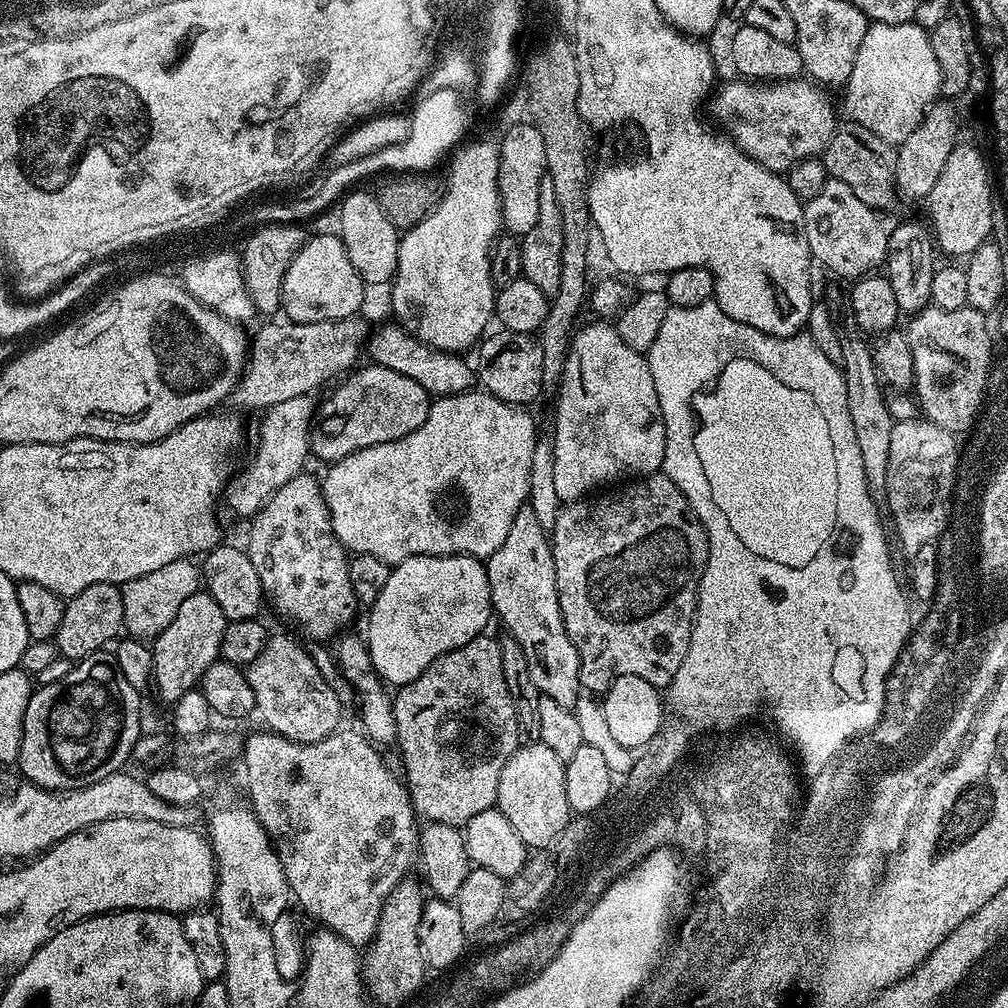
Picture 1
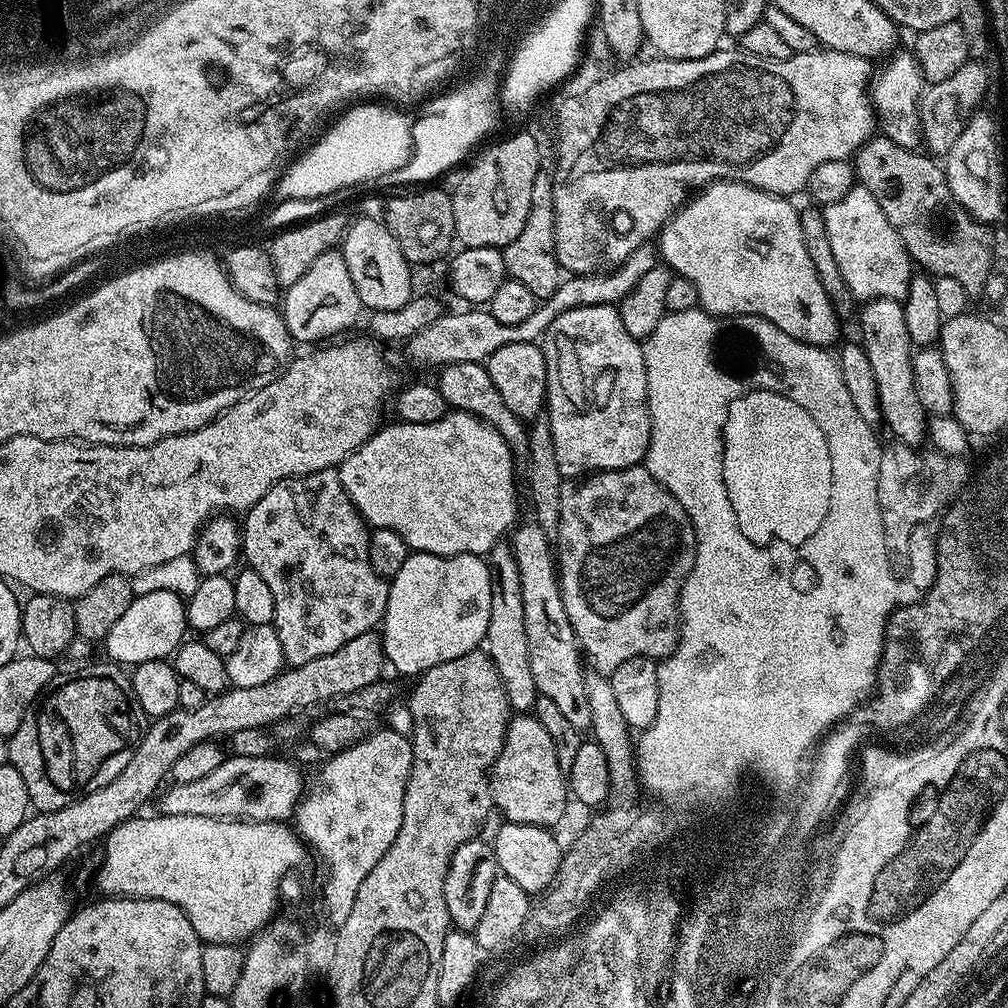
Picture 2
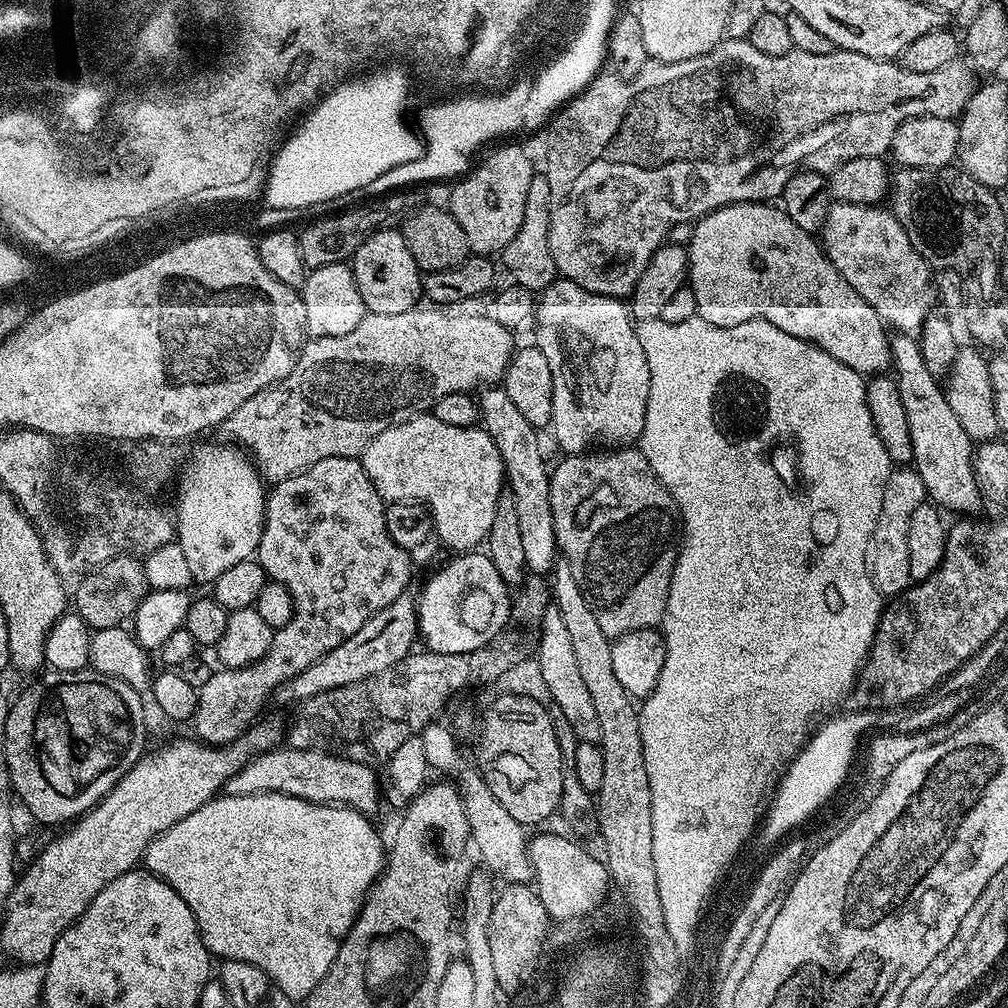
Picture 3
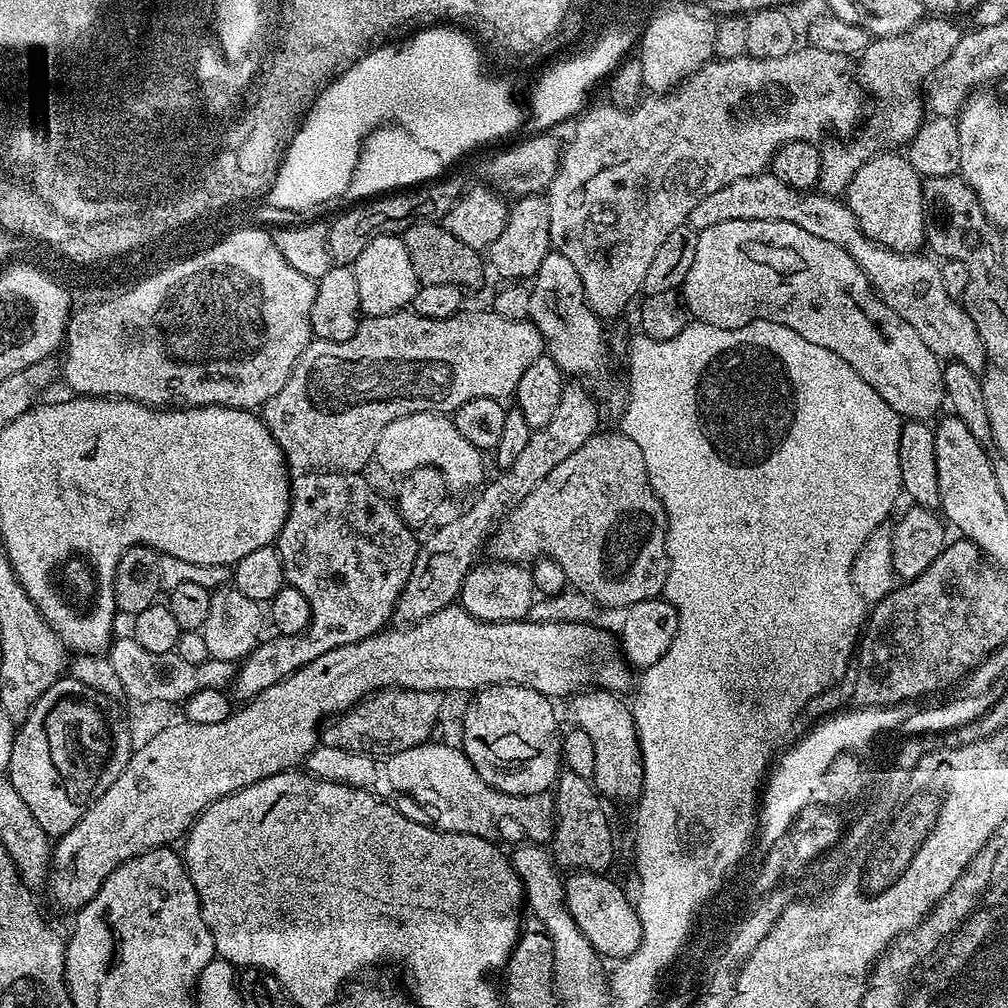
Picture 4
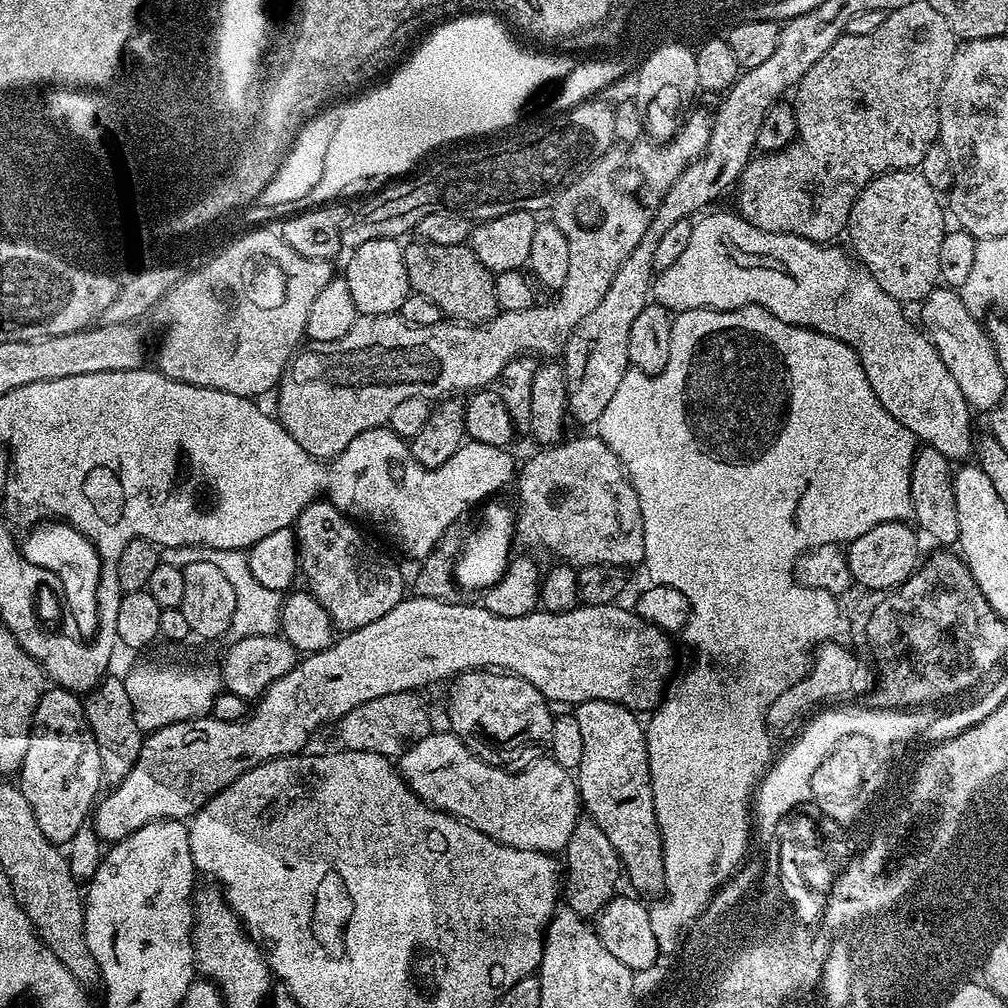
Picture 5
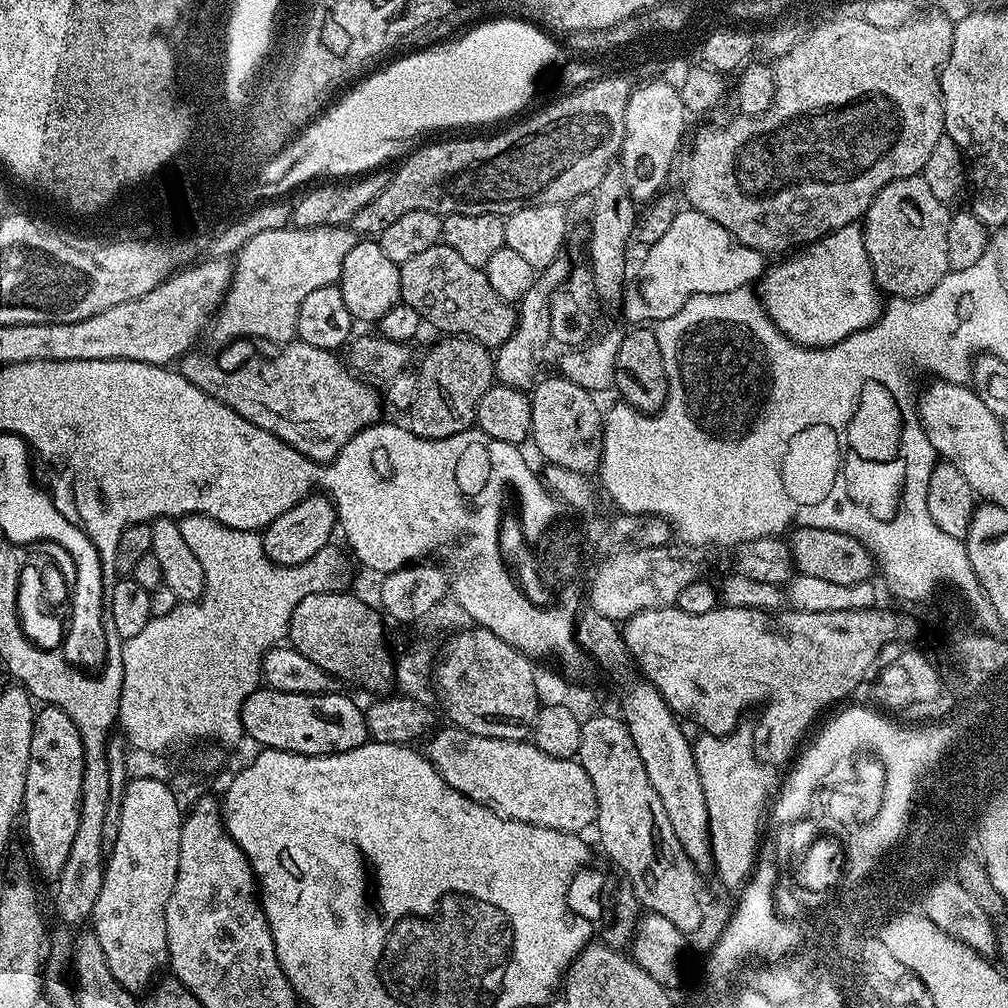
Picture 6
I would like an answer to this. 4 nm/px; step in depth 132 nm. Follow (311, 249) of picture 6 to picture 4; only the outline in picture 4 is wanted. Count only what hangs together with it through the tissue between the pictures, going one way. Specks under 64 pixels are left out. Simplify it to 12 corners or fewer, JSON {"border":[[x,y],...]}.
{"border":[[264,228],[71,314],[63,383],[259,409],[316,281]]}

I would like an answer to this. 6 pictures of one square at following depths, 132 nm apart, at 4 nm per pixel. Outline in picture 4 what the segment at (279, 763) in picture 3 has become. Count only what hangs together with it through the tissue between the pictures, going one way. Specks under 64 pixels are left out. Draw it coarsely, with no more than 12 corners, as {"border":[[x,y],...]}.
{"border":[[320,744],[317,779],[409,796],[441,832],[544,846],[548,792],[511,796],[463,747],[378,757]]}

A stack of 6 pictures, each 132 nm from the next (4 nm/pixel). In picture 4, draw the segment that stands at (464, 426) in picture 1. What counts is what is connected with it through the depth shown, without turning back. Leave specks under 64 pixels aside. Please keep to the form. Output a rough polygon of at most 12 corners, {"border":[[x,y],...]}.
{"border":[[415,412],[378,434],[374,460],[397,478],[442,470],[449,489],[485,483],[481,449],[455,419]]}

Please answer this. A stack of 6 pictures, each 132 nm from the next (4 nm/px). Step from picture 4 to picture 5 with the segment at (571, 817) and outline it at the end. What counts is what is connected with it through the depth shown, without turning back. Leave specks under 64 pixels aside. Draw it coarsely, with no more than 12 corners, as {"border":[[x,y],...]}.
{"border":[[581,817],[564,851],[565,905],[599,917],[623,875],[605,831]]}

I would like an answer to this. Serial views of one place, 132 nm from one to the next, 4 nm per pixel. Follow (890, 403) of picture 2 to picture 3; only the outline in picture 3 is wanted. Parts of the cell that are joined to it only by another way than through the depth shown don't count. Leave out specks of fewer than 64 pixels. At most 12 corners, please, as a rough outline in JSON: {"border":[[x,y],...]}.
{"border":[[917,337],[890,368],[927,499],[977,508],[974,442]]}

